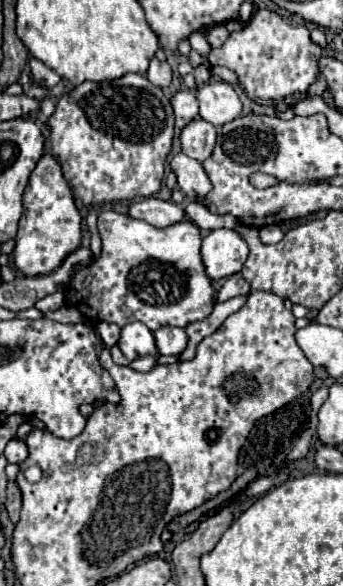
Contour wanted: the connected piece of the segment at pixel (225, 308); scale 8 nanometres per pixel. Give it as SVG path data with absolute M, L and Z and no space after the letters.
M234 297L234 299L228 299L228 301L224 301L224 303L218 303L216 309L214 309L206 319L194 321L194 323L186 325L184 331L186 331L186 335L188 335L188 347L184 349L184 353L180 355L180 359L192 359L194 353L196 353L196 345L198 345L206 335L214 333L214 331L224 323L224 319L226 319L228 315L236 313L236 311L244 305L244 301L246 301L246 297Z

